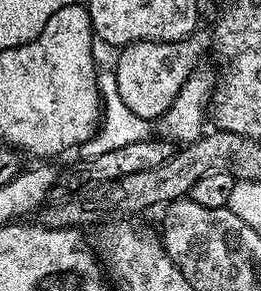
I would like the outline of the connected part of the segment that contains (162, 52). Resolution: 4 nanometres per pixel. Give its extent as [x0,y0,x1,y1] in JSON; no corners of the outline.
[115,38,196,122]

